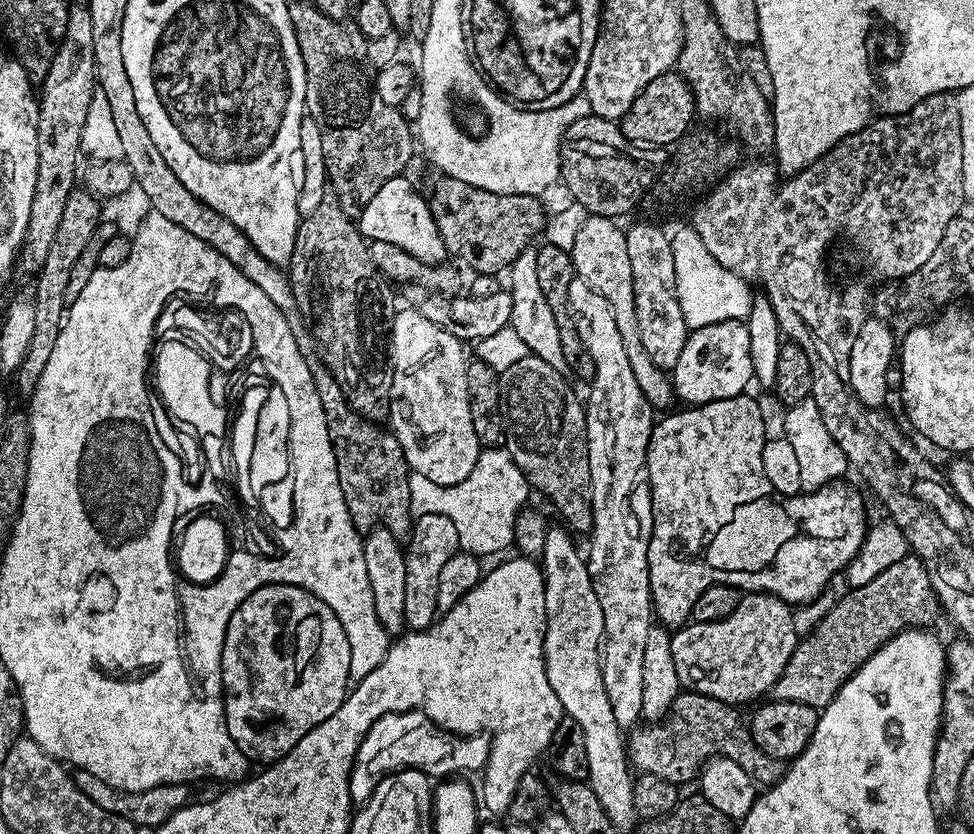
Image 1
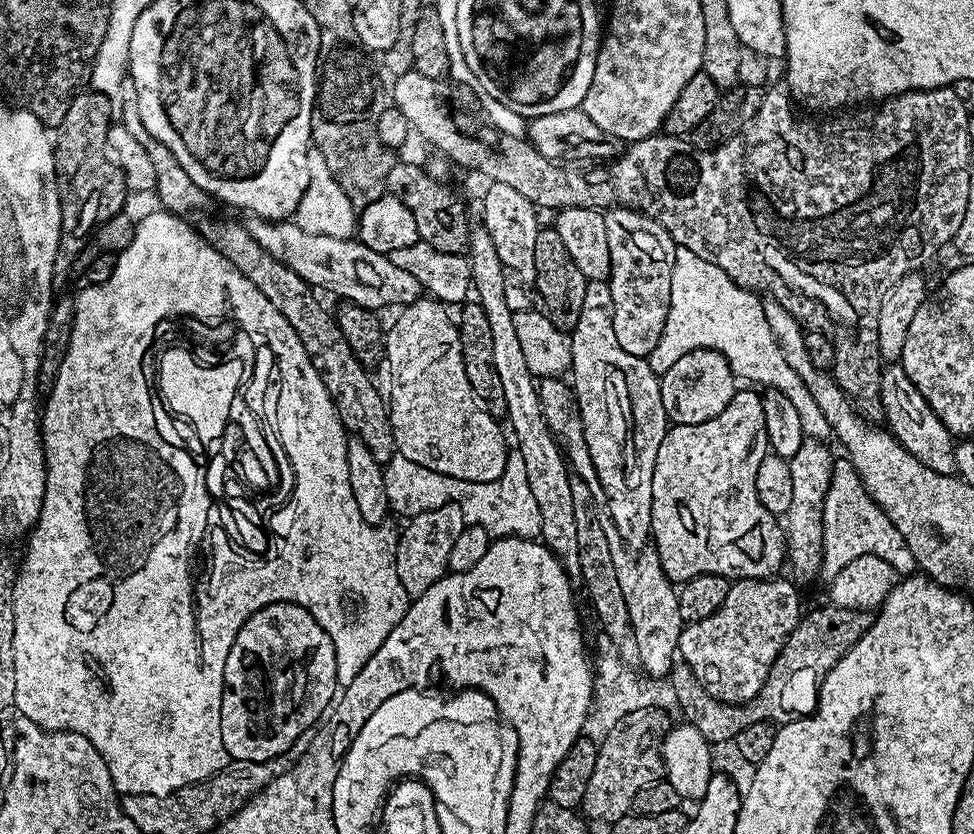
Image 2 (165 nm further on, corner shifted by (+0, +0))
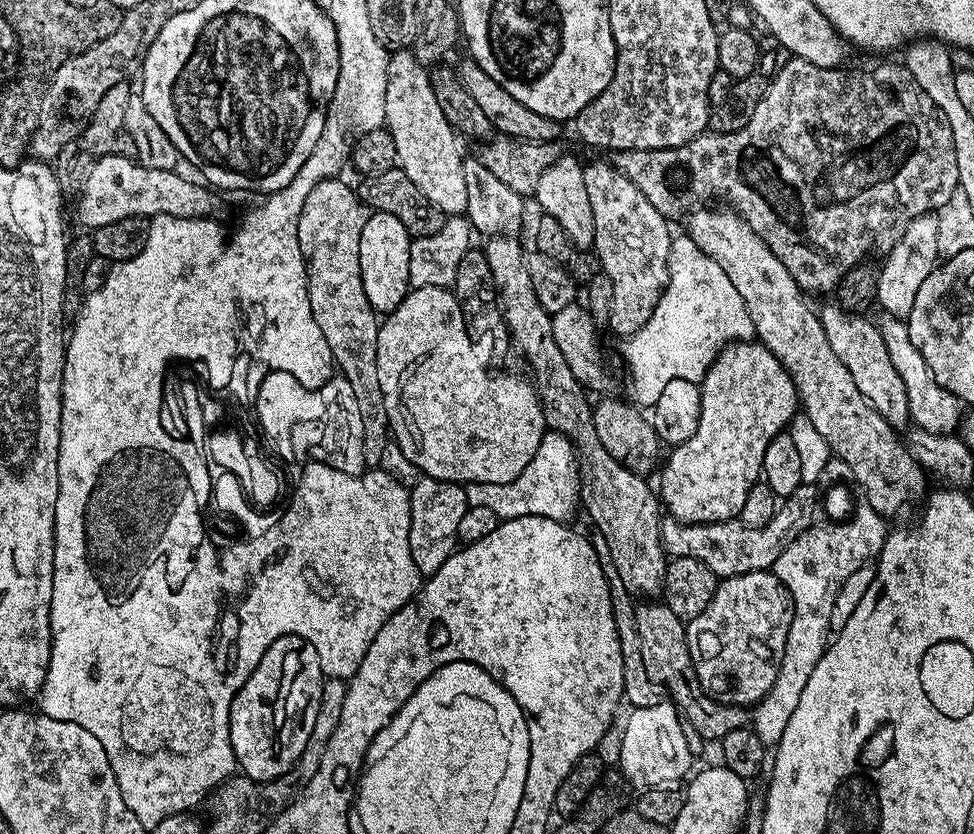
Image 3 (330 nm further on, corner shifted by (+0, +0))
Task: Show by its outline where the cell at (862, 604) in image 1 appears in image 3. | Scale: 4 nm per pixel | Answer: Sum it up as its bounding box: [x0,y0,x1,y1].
[636,602,750,742]

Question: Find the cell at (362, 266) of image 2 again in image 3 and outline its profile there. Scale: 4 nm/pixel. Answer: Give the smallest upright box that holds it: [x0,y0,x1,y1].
[76,154,217,230]

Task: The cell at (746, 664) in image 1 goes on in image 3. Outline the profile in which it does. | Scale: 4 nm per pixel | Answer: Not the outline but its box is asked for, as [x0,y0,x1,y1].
[686,571,792,706]

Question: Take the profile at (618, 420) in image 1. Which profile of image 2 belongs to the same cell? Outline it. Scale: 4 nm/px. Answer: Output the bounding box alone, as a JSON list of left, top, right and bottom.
[570,280,670,550]

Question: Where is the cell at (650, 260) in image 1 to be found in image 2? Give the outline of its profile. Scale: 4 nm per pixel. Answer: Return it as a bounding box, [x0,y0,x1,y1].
[604,207,678,358]

